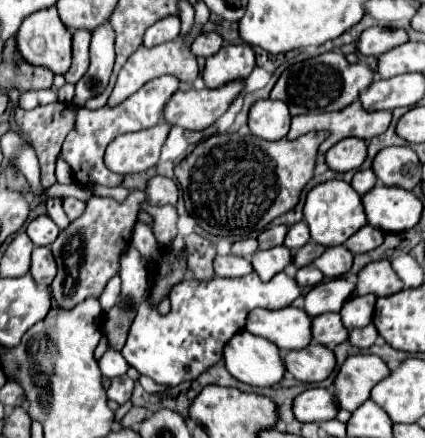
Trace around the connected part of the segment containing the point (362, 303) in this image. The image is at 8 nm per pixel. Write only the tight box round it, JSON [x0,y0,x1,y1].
[340,294,376,330]

